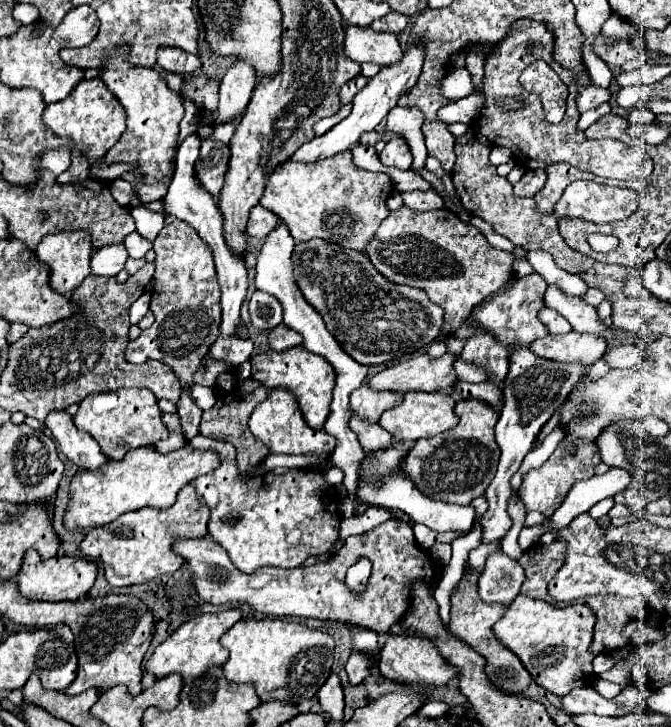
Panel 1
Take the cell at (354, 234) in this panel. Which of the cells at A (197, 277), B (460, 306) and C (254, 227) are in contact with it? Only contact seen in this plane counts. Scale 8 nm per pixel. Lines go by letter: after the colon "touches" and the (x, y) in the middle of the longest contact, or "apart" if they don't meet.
A: apart
B: touches (375, 231)
C: touches (270, 211)

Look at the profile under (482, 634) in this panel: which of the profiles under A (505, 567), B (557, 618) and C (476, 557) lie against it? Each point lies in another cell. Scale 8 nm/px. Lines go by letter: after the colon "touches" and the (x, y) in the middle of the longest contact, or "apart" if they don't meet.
A: touches (486, 601)
B: touches (508, 647)
C: touches (472, 571)

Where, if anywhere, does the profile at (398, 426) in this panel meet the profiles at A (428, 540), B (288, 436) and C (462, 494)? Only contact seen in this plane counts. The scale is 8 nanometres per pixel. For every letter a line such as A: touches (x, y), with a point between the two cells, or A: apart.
A: apart
B: apart
C: touches (446, 429)

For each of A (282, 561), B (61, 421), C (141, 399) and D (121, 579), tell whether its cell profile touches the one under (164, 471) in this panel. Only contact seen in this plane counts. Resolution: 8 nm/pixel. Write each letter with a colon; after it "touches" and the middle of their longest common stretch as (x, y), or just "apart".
A: touches (206, 449)
B: touches (94, 469)
C: touches (131, 450)
D: touches (139, 509)

